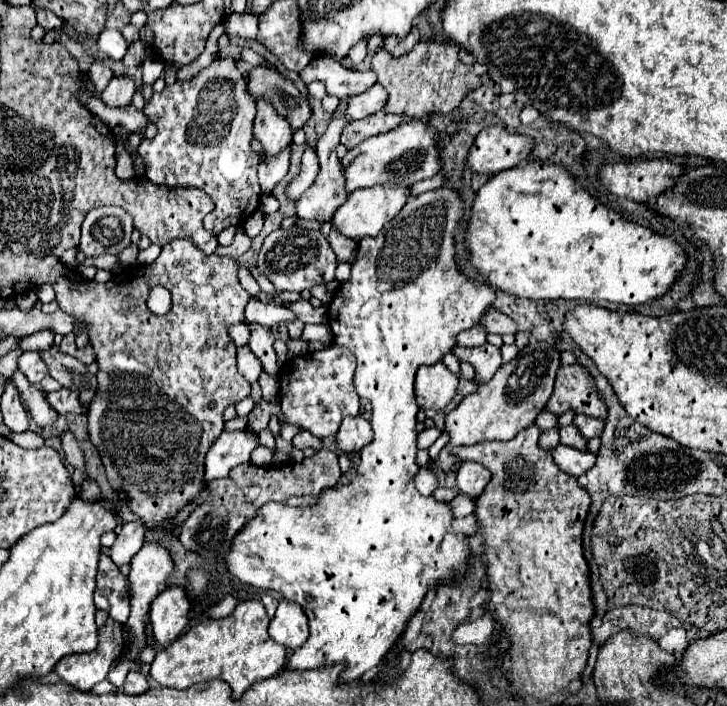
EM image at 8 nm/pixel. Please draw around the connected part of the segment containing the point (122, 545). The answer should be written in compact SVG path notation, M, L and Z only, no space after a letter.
M132 521L132 523L124 523L122 531L118 533L114 545L108 549L110 559L116 565L124 565L130 563L130 559L140 551L140 547L144 545L144 525L140 521Z

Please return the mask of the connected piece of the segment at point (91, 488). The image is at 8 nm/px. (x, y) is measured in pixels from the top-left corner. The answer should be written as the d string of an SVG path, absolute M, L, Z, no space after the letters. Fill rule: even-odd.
M84 481L84 483L82 483L82 497L88 499L88 501L100 499L100 489L98 489L98 485L96 485L94 481Z

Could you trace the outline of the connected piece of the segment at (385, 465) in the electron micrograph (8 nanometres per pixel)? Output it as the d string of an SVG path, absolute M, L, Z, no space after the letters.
M440 187L436 191L428 191L422 195L412 195L408 199L408 203L404 205L404 209L390 221L386 223L386 227L376 235L376 237L366 237L358 243L358 251L356 251L356 259L352 263L352 275L348 281L344 281L336 293L334 299L328 305L328 321L334 333L334 343L340 347L346 347L354 353L358 367L356 367L356 391L360 397L370 399L372 403L372 431L374 431L374 439L372 443L368 443L366 447L362 447L360 451L360 465L358 465L358 475L354 477L352 483L344 485L344 487L334 487L334 489L326 489L320 497L316 505L310 507L290 507L286 503L266 503L262 507L262 511L258 511L258 515L246 523L246 527L236 535L230 553L226 555L226 565L228 571L238 577L242 583L248 583L252 587L258 589L272 589L276 593L280 593L280 597L288 599L288 601L296 601L308 615L308 639L306 643L294 651L294 655L288 661L288 669L318 669L318 667L326 667L326 665L334 665L338 661L346 661L346 669L342 671L340 679L342 681L354 681L360 679L368 669L376 667L382 657L394 647L396 639L404 633L406 623L410 621L410 617L420 609L426 593L446 581L462 581L462 577L468 571L468 557L470 557L470 545L468 545L468 537L466 535L458 535L452 529L452 507L448 501L436 501L434 497L422 497L416 487L414 487L414 477L420 471L418 463L416 463L416 413L418 413L418 403L414 397L414 377L420 365L432 365L438 363L448 351L452 351L454 343L456 343L456 335L464 329L474 327L476 323L480 323L482 315L486 313L486 309L492 305L496 293L490 285L486 283L478 283L468 279L456 263L456 241L454 241L454 233L460 227L460 221L464 217L464 201L460 197L458 191L450 189L450 187Z

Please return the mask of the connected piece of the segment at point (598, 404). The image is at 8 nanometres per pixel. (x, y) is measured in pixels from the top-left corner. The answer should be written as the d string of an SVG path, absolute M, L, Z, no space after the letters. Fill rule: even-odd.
M580 363L562 365L558 369L554 393L546 409L556 415L562 415L566 409L574 409L576 413L584 413L596 419L606 419L608 415L606 403L594 387L594 379Z

